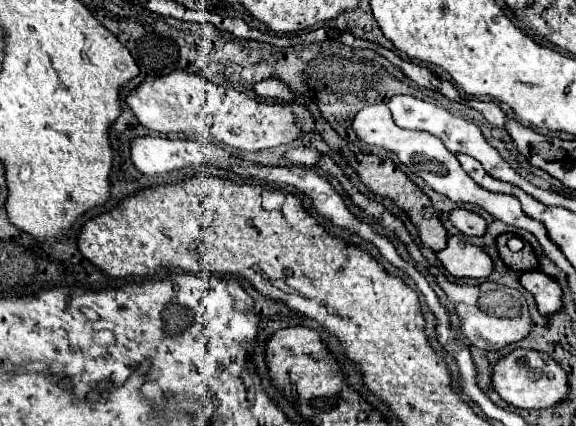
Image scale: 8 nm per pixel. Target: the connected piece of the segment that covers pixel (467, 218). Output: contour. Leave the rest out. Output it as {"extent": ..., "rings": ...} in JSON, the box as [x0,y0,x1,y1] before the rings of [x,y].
{"extent":[449,208,487,236],"rings":[[[455,208],[455,210],[449,212],[449,220],[459,232],[463,232],[467,236],[483,236],[485,234],[485,226],[487,224],[475,212],[469,212],[469,210],[463,210],[463,208]]]}

